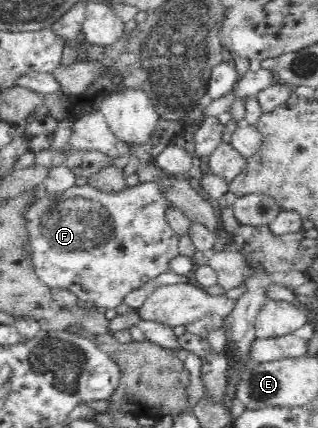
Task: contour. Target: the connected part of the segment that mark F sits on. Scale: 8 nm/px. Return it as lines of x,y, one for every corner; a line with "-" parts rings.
153,182
135,184
135,186
121,189
121,192
115,193
100,192
100,190
88,185
76,185
58,194
42,193
35,204
24,214
24,218
27,220
27,231
29,231
29,247
31,247
34,270
36,270
36,274
40,277
40,280
50,288
57,286
58,288
71,290
71,292
76,294
81,305
92,305
103,311
108,308
117,308
117,306
122,304
127,294
142,288
150,280
169,271
170,260
179,255
178,242
180,235
173,232
171,226
169,226
165,219
165,210
167,210
167,208
169,208
169,203
167,203
165,197
159,193
157,183

